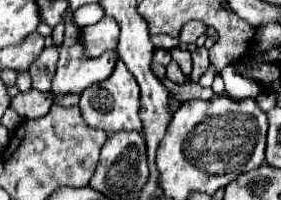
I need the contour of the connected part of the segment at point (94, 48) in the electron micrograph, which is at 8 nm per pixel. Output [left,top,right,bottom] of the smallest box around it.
[83,16,119,56]

